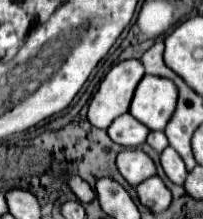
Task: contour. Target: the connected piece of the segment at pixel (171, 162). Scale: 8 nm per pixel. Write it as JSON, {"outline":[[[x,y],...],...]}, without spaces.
{"outline":[[[167,147],[163,153],[161,153],[161,167],[165,171],[165,175],[177,183],[177,185],[183,185],[185,177],[187,177],[187,169],[185,169],[185,163],[183,159],[179,157],[179,153],[173,149],[173,147]]]}

